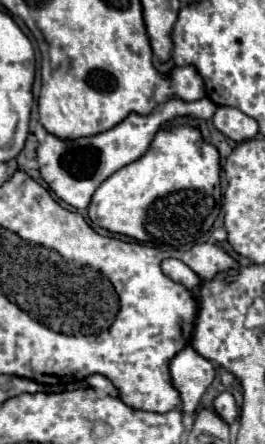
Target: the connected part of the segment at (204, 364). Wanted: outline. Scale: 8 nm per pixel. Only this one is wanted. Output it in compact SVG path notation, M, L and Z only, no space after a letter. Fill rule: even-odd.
M186 346L170 360L170 378L180 394L182 414L192 416L200 404L202 394L214 380L214 366L210 360Z

